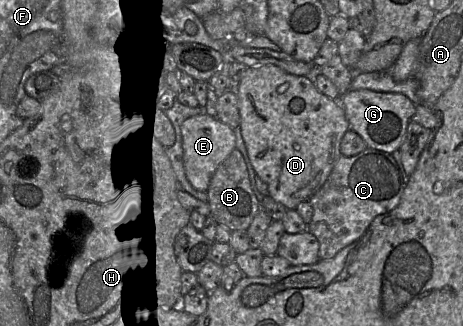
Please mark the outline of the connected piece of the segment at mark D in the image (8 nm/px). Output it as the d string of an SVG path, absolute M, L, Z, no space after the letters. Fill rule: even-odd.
M274 66L246 68L234 94L238 114L237 130L256 175L268 186L268 196L289 210L295 209L301 202L310 202L342 155L340 144L350 125L341 103L320 94L311 76L288 75Z

